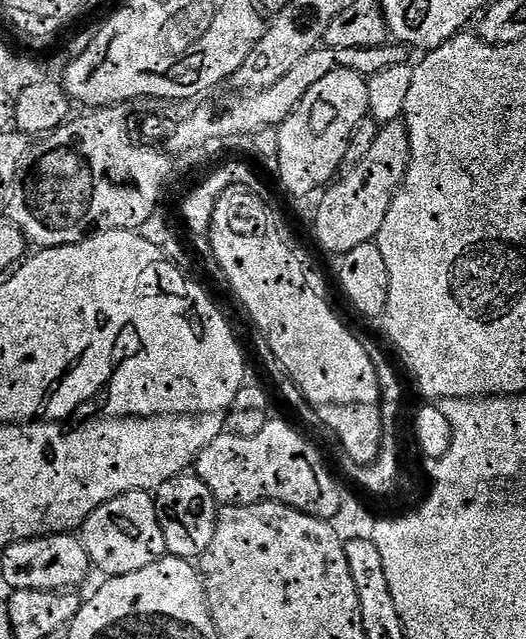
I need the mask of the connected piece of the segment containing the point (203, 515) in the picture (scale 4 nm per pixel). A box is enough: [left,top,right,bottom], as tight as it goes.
[155,472,219,560]

